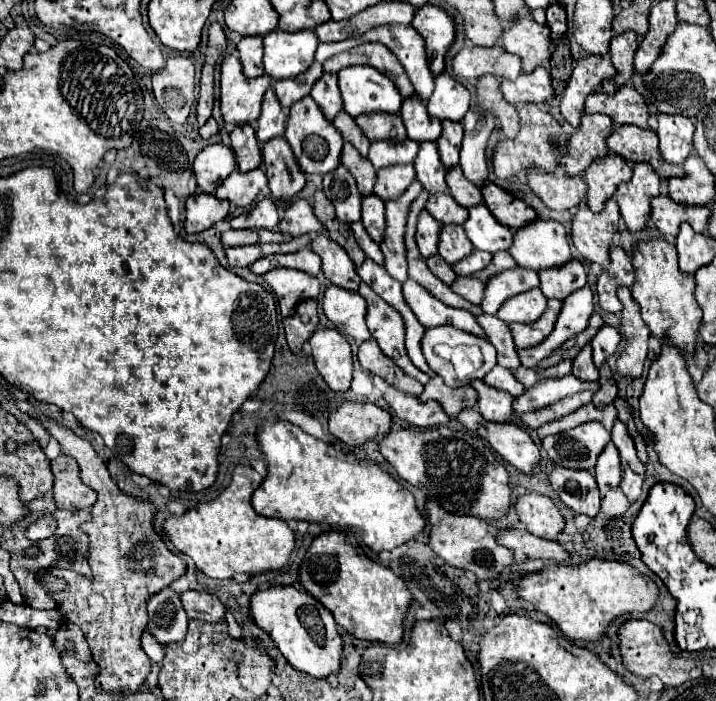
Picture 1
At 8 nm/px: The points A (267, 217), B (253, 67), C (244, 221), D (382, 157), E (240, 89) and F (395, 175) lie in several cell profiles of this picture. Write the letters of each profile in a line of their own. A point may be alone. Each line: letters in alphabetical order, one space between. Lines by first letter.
A C
B
D
E
F

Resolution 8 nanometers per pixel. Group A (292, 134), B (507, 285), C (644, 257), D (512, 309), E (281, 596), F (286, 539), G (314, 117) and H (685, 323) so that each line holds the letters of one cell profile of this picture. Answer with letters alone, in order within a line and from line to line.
A G
B
C H
D
E
F

